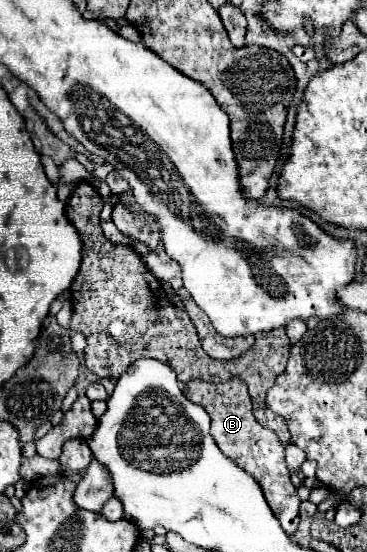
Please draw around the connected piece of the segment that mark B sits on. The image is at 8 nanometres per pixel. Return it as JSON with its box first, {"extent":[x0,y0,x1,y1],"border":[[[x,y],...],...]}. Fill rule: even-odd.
{"extent":[185,379,301,535],"border":[[[229,379],[225,383],[205,383],[205,381],[191,381],[187,383],[185,393],[193,403],[201,405],[211,417],[211,435],[219,449],[233,459],[239,467],[253,475],[253,479],[261,485],[263,495],[273,509],[275,517],[279,519],[281,527],[287,535],[295,533],[299,525],[299,505],[301,499],[297,495],[297,487],[291,483],[291,473],[285,463],[285,447],[281,445],[279,437],[261,427],[251,413],[251,401],[247,393],[247,385],[241,379]]]}

